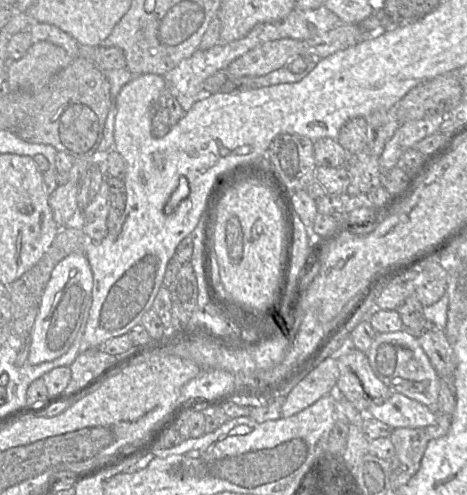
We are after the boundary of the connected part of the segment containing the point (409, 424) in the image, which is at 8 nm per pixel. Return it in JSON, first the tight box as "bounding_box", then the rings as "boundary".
{"bounding_box":[365,392,435,428],"boundary":[[[392,392],[381,404],[373,404],[365,415],[369,415],[396,428],[425,428],[435,420],[435,410],[405,395]]]}

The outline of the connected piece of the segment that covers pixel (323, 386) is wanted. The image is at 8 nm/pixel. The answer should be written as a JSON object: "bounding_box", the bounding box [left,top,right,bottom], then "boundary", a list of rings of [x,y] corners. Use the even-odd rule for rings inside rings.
{"bounding_box":[281,357,339,417],"boundary":[[[335,357],[318,362],[297,379],[285,397],[281,416],[290,417],[307,408],[324,395],[335,393],[339,369]]]}

